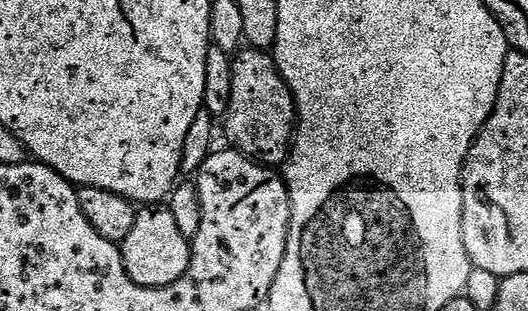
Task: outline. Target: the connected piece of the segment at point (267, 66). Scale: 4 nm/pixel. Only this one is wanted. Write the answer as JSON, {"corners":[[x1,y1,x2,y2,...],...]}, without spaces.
{"corners":[[243,48,234,55,231,67,233,90,225,115,227,138,231,141,228,143,240,154,264,164,286,163,295,137,297,111,295,96,275,65,274,57,265,50]]}

